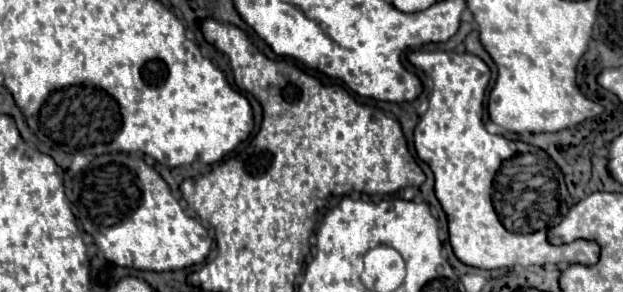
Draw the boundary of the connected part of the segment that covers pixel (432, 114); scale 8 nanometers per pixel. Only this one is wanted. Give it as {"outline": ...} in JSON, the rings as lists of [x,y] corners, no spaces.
{"outline":[[[439,49],[413,50],[408,52],[408,60],[434,82],[430,106],[414,128],[414,148],[420,160],[434,172],[434,194],[448,216],[450,244],[456,258],[466,266],[484,270],[558,262],[594,266],[600,254],[596,242],[576,240],[574,244],[552,246],[548,244],[547,229],[532,232],[532,236],[512,236],[512,232],[504,232],[504,224],[498,214],[492,212],[492,176],[496,174],[496,168],[512,156],[512,148],[504,136],[488,134],[482,124],[482,102],[490,82],[490,68],[474,54]]]}

